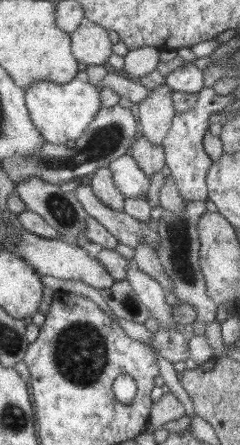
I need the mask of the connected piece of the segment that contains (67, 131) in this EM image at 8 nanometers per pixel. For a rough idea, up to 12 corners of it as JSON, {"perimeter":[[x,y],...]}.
{"perimeter":[[76,77],[24,91],[47,143],[76,142],[101,107]]}

